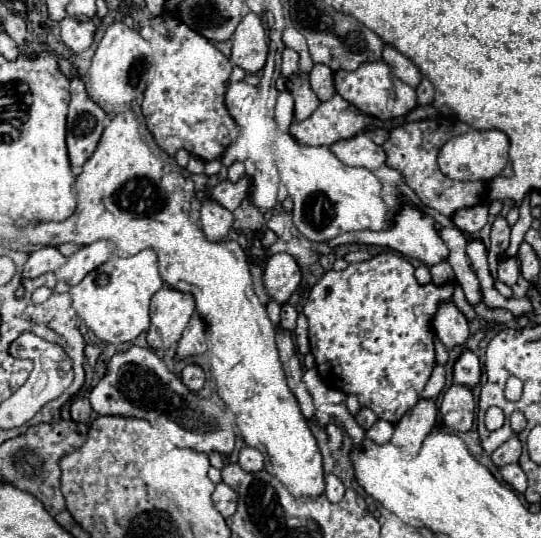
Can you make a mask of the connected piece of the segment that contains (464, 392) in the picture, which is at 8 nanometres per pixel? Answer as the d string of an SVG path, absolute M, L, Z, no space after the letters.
M453 383L445 391L445 397L439 407L443 423L457 433L469 431L473 425L473 411L475 411L475 399L469 387Z

